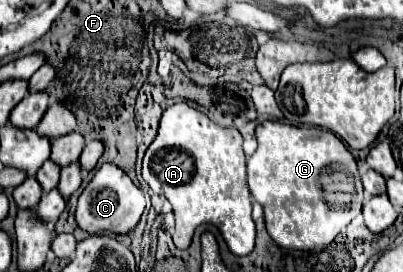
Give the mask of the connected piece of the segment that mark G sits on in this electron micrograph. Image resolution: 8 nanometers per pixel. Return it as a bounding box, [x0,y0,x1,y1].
[248,121,364,251]

